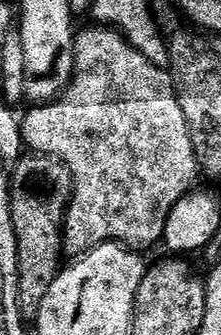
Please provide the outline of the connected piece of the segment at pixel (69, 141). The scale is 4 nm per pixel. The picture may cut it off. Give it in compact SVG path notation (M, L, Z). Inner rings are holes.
M95 28L99 30L83 30L78 31L76 40L75 40L75 68L71 71L71 80L69 85L56 97L54 100L46 103L46 104L35 104L35 107L32 108L31 111L28 112L27 115L22 115L21 118L21 129L23 132L23 145L26 147L28 151L34 152L39 156L54 156L58 161L62 162L64 166L67 167L67 171L71 174L71 203L67 205L67 212L63 216L63 244L64 247L68 251L72 250L72 255L82 256L87 253L88 250L92 250L94 246L99 246L102 242L117 242L122 244L127 248L134 248L136 251L143 252L143 249L146 246L151 246L160 241L163 237L163 233L166 228L166 220L170 214L170 210L174 207L175 204L186 194L190 194L195 185L195 181L200 181L201 175L199 172L199 165L197 164L197 160L195 159L195 153L193 152L193 140L191 139L191 133L189 132L189 126L187 121L185 120L185 112L181 112L181 104L177 100L177 96L175 95L175 83L171 81L171 75L168 73L166 69L162 66L155 66L150 62L145 55L139 50L136 50L134 46L131 45L130 42L127 41L126 38L123 37L122 34L119 33L118 30L114 28Z

